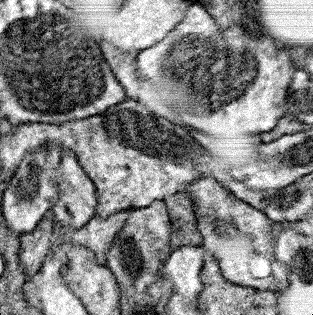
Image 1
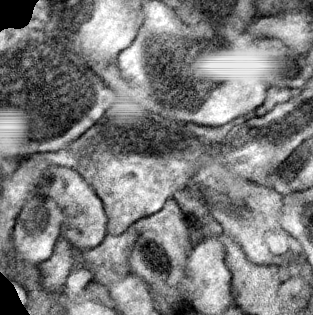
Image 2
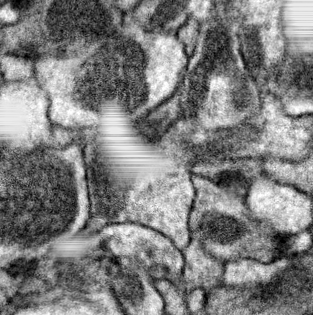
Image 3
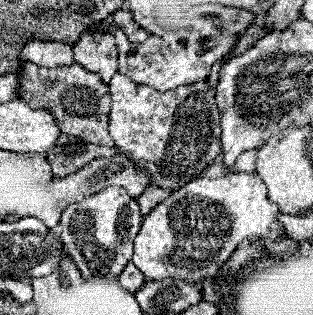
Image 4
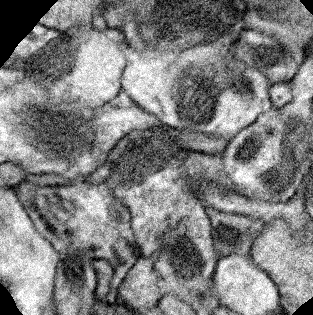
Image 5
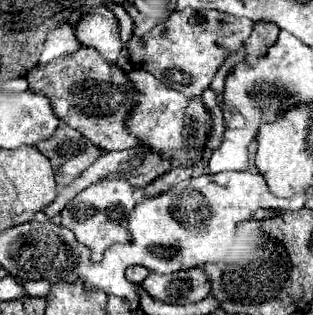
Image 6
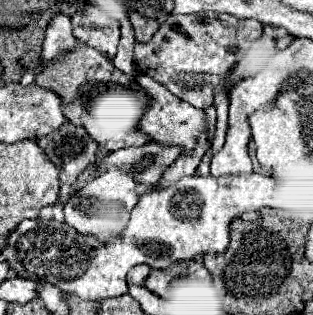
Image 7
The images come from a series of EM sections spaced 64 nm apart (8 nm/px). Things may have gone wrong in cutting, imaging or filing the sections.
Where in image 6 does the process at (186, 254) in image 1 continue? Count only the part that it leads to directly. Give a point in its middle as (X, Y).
(5, 121)

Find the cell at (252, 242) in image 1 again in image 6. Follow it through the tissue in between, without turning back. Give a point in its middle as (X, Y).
(138, 165)

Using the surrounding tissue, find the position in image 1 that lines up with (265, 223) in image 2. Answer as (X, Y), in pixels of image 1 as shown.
(250, 245)

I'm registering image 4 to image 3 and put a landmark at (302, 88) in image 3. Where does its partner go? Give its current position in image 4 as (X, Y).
(17, 244)

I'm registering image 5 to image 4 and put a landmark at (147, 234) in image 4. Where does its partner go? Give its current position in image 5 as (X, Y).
(241, 117)

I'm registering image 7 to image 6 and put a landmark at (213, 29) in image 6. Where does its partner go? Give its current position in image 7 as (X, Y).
(218, 30)

